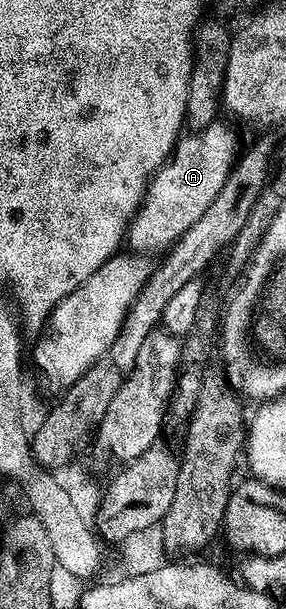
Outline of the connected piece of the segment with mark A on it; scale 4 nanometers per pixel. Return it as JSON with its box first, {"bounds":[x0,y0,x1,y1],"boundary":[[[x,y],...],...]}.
{"bounds":[125,123,241,254],"boundary":[[[223,123],[210,124],[203,132],[180,135],[175,141],[175,148],[155,171],[143,195],[143,203],[127,228],[125,244],[131,247],[128,249],[132,253],[159,254],[170,248],[201,214],[205,214],[205,210],[209,210],[209,202],[221,194],[221,186],[225,186],[225,178],[229,178],[241,152],[234,130]]]}

